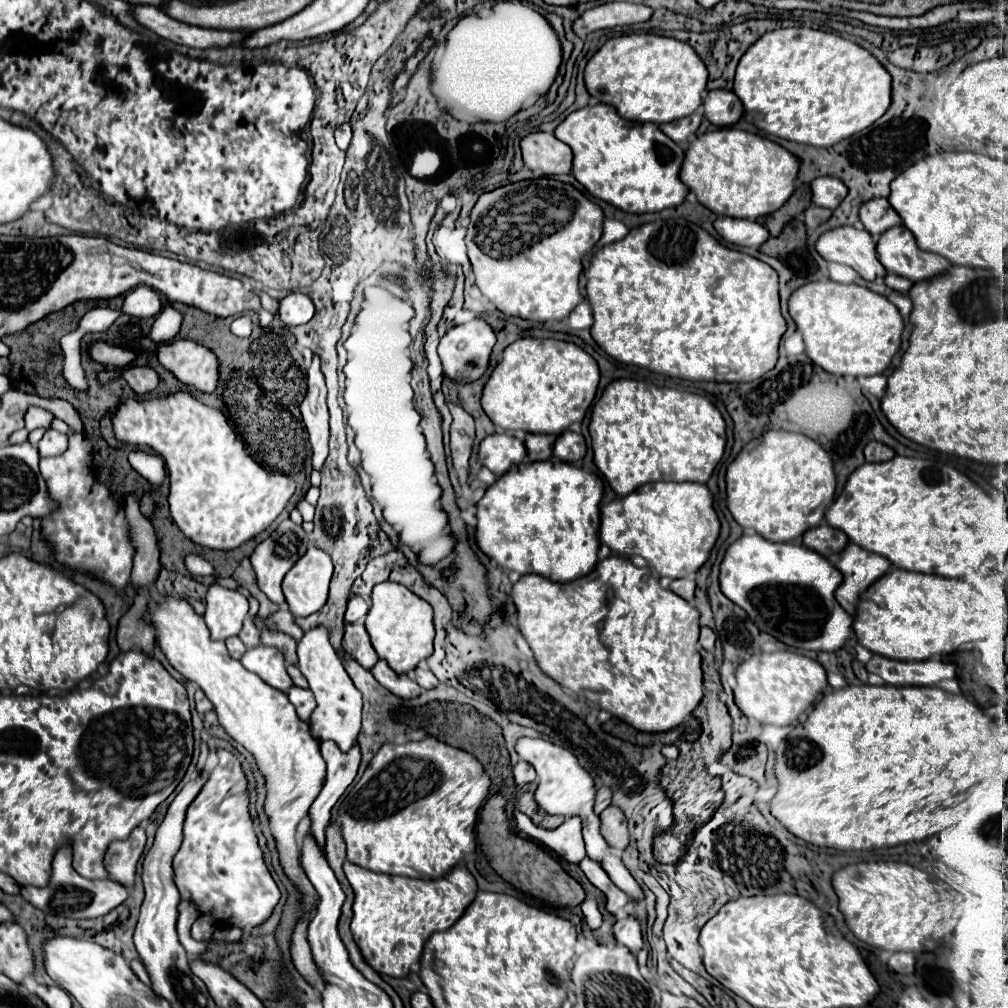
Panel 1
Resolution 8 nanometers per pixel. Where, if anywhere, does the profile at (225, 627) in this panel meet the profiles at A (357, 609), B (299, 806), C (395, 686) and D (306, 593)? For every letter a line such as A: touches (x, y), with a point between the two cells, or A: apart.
A: apart
B: touches (209, 631)
C: apart
D: apart

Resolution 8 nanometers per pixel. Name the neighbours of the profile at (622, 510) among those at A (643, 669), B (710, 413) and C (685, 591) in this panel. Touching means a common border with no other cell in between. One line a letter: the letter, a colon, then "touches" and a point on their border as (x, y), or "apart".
A: touches (654, 570)
B: touches (661, 480)
C: touches (684, 577)

